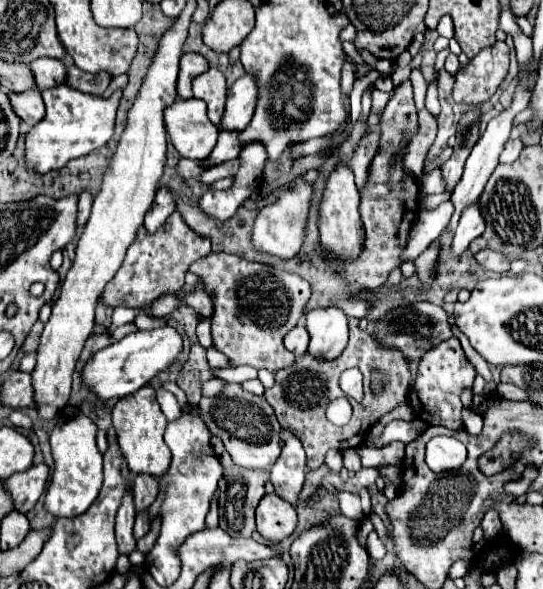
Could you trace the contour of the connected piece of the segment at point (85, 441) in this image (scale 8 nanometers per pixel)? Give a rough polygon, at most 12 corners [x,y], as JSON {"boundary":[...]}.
{"boundary":[[66,406],[44,508],[76,516],[102,488],[96,424]]}

